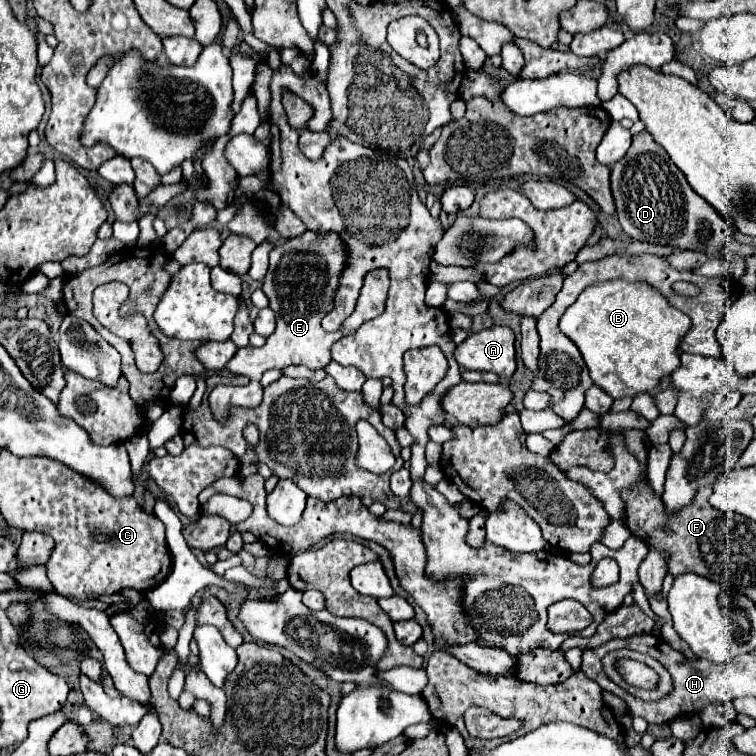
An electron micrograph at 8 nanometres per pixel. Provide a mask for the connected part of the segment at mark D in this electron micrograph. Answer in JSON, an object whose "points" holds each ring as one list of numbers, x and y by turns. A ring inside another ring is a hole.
{"points":[[647,131,637,133,625,157,611,167,611,193,619,223,633,241,677,247,679,251,701,251,707,257,721,259,721,249,735,239,737,229,725,223,725,219,689,187,685,175,681,175]]}

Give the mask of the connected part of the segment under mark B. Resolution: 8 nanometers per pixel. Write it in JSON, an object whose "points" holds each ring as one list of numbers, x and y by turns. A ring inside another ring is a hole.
{"points":[[607,281,587,287,563,313,559,329,579,347,593,383,613,399,653,391,679,365,679,345,691,319,645,283]]}

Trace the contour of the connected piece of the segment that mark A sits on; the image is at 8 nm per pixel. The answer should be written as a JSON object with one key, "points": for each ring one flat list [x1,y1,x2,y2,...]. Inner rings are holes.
{"points":[[499,325,471,333,457,345,455,359,463,369,493,371,509,379,515,373,515,333]]}

